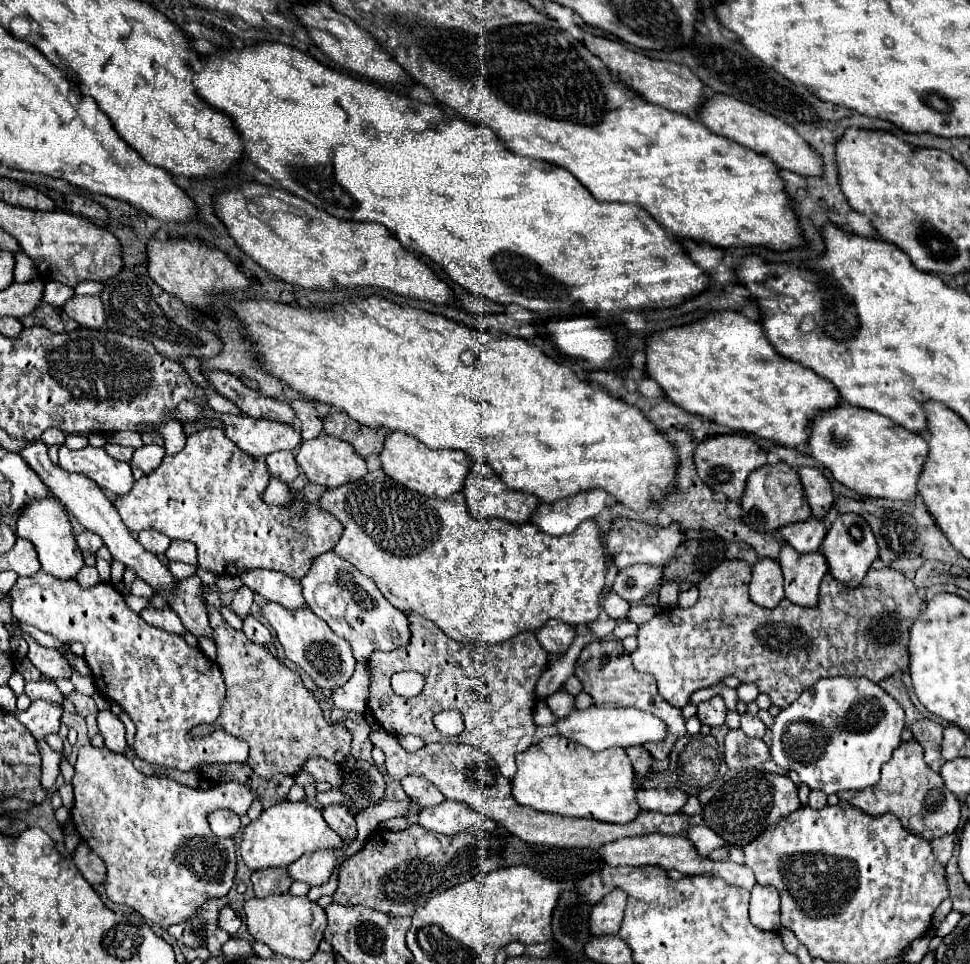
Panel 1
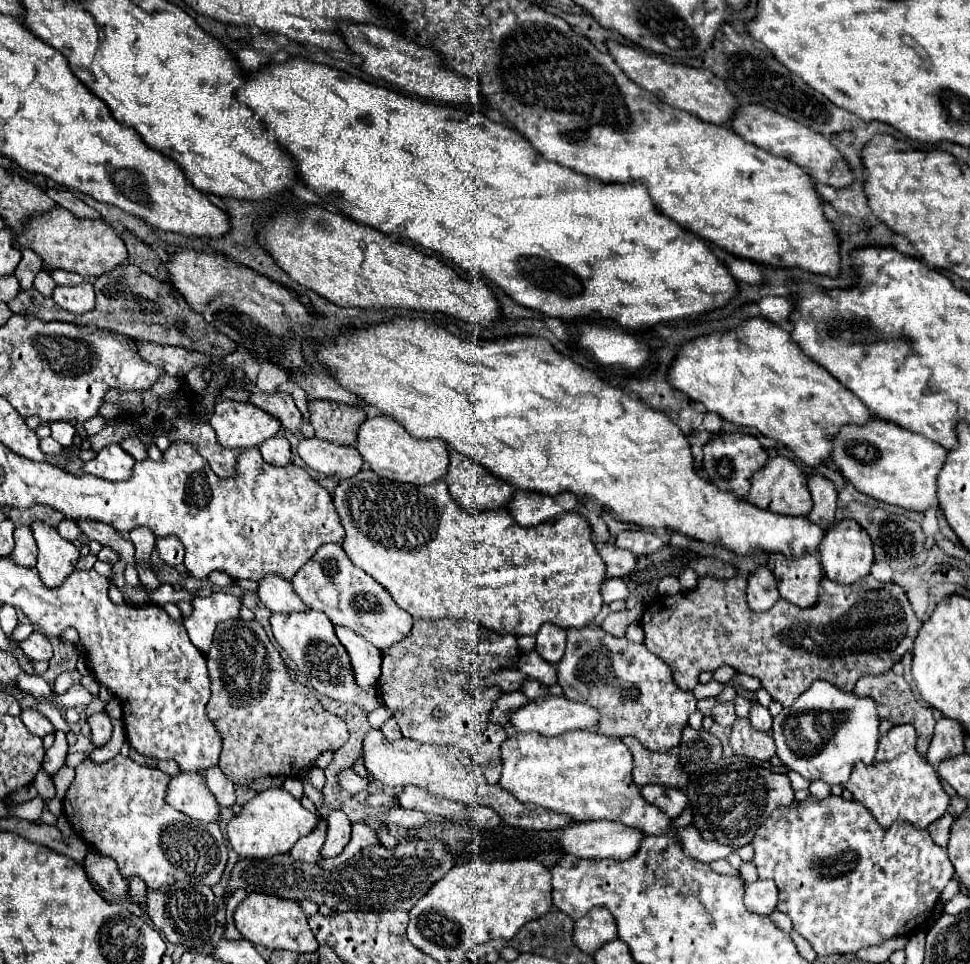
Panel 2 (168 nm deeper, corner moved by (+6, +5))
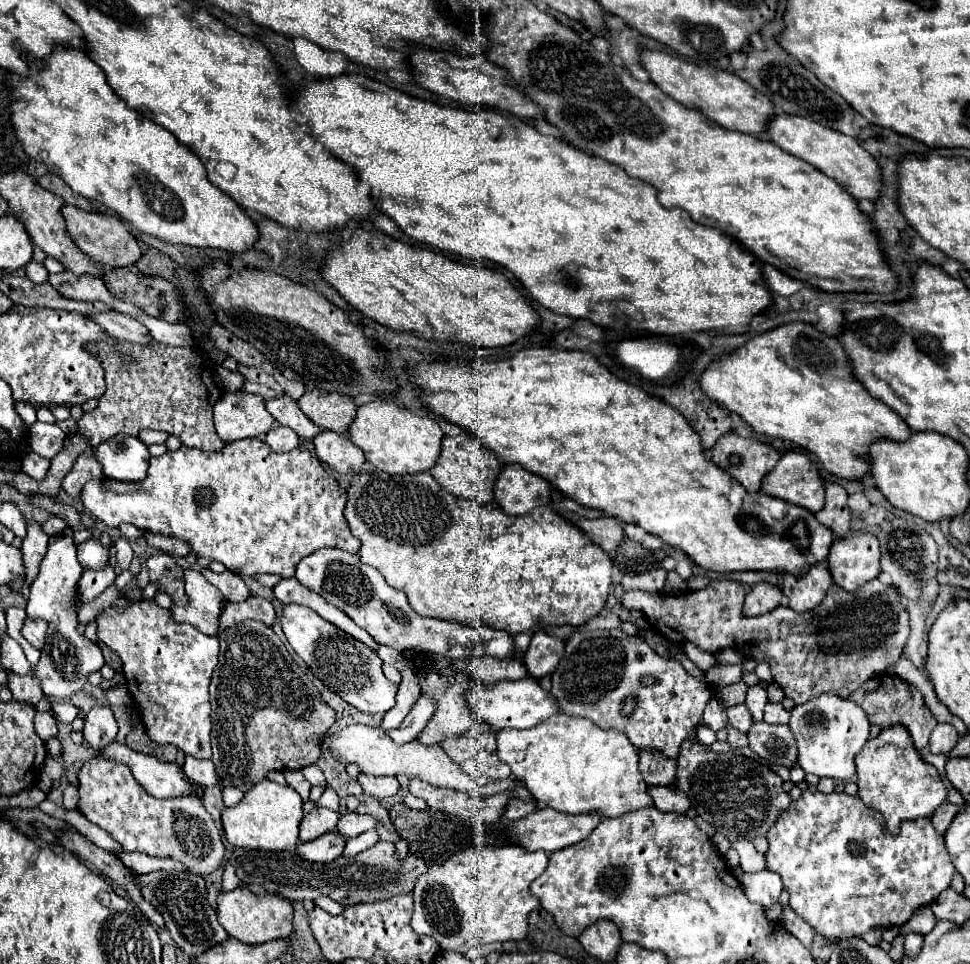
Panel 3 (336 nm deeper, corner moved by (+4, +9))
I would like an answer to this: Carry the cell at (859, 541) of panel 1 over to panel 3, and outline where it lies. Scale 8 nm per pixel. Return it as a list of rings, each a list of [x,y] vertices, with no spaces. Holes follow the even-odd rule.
[[[851,531],[849,535],[833,541],[829,547],[827,567],[839,587],[845,591],[855,591],[879,575],[879,557],[879,543],[873,539],[873,535]]]

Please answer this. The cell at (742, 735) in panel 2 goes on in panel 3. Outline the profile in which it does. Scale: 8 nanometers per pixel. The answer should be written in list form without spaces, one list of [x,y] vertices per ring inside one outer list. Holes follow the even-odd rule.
[[[765,721],[753,723],[747,733],[749,747],[761,757],[775,765],[791,767],[797,761],[795,739],[789,725],[769,725]]]

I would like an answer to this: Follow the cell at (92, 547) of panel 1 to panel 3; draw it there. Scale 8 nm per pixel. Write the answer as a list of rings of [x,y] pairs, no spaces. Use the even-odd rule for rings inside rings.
[[[51,517],[51,519],[47,519],[41,527],[43,527],[43,531],[45,531],[47,535],[61,535],[61,533],[67,529],[67,523],[65,523],[63,519]]]

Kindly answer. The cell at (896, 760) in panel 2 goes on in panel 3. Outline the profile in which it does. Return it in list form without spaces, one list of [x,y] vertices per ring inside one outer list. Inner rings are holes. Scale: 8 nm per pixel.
[[[901,725],[883,729],[877,739],[871,739],[863,747],[863,751],[855,757],[855,763],[859,797],[867,807],[877,809],[885,817],[891,833],[899,831],[901,821],[929,817],[941,803],[947,801],[947,789],[943,787],[937,769],[919,757],[913,747],[913,739],[909,739],[909,731]]]

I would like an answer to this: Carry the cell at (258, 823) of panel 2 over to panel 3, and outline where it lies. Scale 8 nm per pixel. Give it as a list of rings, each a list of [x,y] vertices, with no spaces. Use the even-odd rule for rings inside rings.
[[[263,779],[245,793],[241,803],[231,809],[223,809],[221,819],[225,827],[225,837],[233,847],[283,851],[295,849],[303,815],[303,799],[289,785],[277,785],[269,779]]]

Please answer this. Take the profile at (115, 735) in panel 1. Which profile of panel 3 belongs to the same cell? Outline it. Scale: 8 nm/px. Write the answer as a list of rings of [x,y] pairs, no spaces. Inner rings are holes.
[[[93,707],[85,717],[83,735],[95,751],[101,751],[101,747],[113,743],[117,735],[117,721],[111,707]]]

